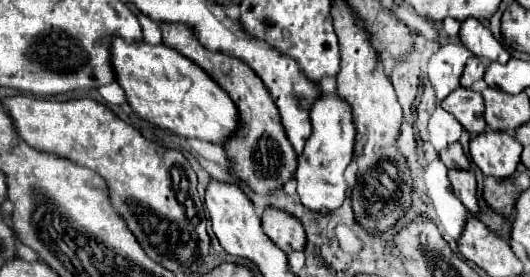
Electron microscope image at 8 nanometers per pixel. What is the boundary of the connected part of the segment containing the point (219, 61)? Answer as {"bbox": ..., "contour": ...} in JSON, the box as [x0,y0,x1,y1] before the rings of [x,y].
{"bbox":[160,23,298,195],"contour":[[[160,23],[160,29],[168,47],[176,49],[200,69],[204,69],[236,103],[240,121],[238,129],[230,139],[222,143],[222,149],[232,165],[230,173],[260,195],[270,195],[276,189],[284,187],[294,177],[298,155],[284,133],[278,107],[272,103],[268,91],[264,91],[264,83],[260,83],[260,79],[256,79],[256,73],[250,67],[244,67],[244,63],[240,63],[238,59],[228,59],[228,55],[212,55],[212,51],[204,51],[204,47],[200,47],[200,43],[192,39],[192,31],[188,31],[188,27],[164,27],[164,23]]]}

